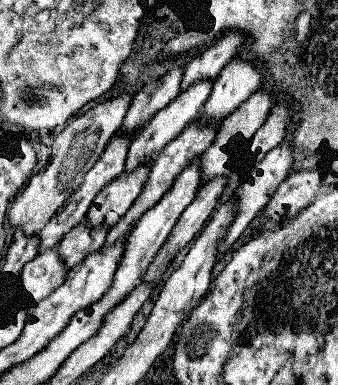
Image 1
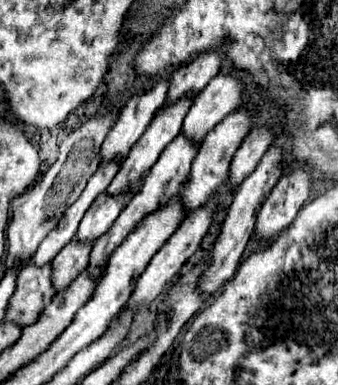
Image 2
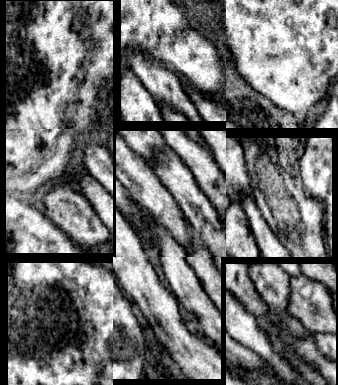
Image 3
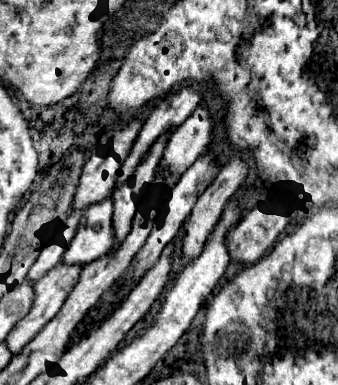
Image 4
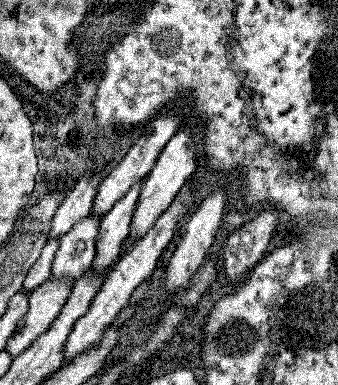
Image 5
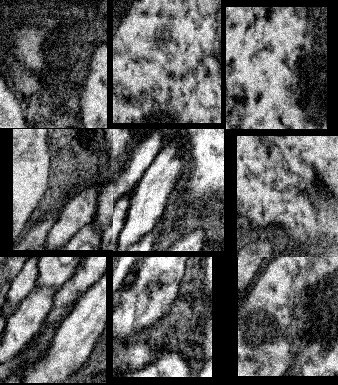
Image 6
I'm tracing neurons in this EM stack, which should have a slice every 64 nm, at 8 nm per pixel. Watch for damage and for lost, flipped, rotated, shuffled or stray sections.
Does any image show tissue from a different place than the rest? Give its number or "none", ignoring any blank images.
none

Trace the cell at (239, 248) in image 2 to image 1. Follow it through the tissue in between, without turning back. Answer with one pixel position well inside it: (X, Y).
(256, 192)

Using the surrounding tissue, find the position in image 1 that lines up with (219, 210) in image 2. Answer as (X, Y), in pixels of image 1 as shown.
(215, 207)

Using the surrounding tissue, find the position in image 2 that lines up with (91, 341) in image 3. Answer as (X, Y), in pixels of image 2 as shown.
(258, 335)

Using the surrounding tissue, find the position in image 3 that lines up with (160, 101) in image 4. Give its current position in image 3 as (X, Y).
(190, 96)

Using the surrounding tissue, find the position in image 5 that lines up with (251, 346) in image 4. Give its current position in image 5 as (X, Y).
(246, 345)

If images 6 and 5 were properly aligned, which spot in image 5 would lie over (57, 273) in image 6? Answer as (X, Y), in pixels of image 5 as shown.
(64, 276)

